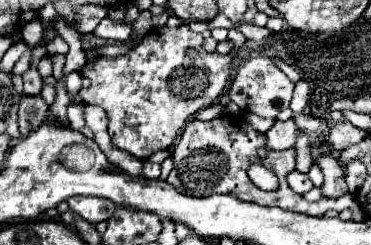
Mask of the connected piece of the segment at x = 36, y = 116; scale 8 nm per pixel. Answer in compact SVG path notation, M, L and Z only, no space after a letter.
M22 95L20 109L18 109L18 121L20 121L20 133L26 137L42 119L46 119L48 105L40 95Z

